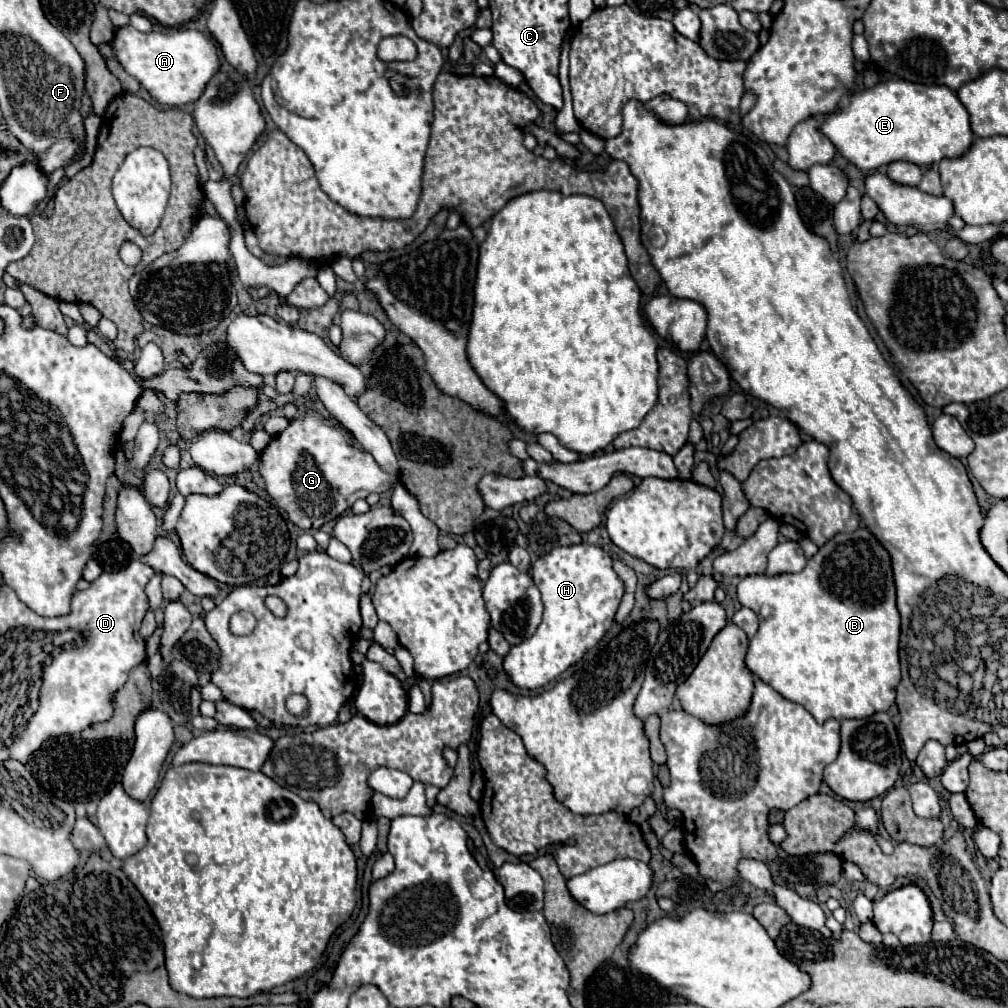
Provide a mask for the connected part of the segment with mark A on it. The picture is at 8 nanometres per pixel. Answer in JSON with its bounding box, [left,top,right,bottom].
[111,24,219,108]

